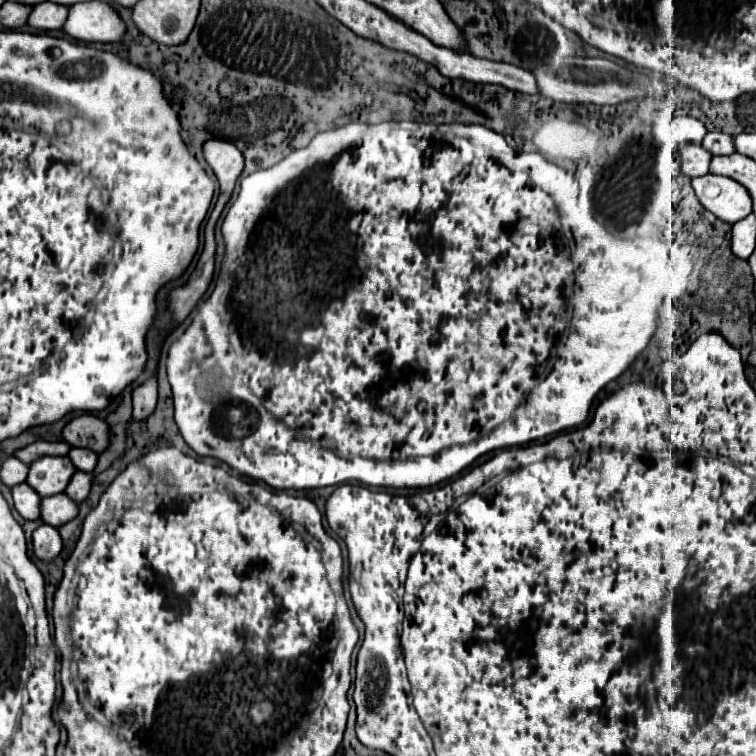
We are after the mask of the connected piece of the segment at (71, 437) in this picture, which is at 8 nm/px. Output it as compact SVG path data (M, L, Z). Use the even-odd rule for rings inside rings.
M81 414L67 422L61 436L67 444L77 448L89 448L97 454L109 446L107 424L93 414Z

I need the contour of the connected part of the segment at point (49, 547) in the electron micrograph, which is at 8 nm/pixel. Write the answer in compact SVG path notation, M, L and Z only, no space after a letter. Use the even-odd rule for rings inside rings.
M39 524L33 532L33 554L43 562L51 562L61 552L61 536L57 528L49 524Z

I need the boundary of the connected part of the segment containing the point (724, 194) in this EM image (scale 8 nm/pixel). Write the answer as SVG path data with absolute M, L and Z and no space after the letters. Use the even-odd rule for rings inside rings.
M697 176L691 180L691 186L699 202L723 222L735 224L751 214L751 198L747 190L727 176Z

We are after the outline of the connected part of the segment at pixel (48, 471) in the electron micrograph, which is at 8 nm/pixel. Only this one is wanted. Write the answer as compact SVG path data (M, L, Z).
M41 456L29 464L27 484L41 496L53 496L65 490L75 468L67 456Z

